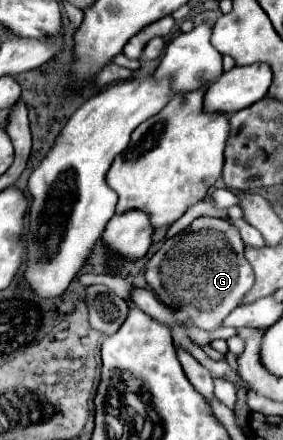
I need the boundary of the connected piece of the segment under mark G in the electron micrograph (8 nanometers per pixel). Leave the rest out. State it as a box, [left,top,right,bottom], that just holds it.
[146,217,254,329]

